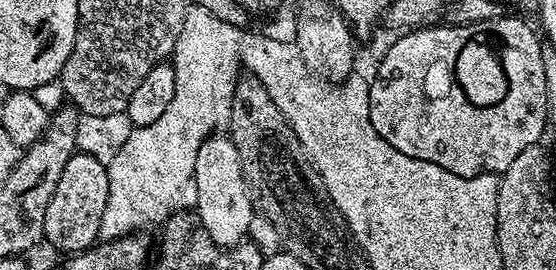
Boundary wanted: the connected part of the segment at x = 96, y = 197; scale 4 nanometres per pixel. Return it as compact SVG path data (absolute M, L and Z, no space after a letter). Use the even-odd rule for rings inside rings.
M75 152L72 158L68 158L68 166L64 166L64 174L60 174L60 182L56 182L56 190L44 214L42 235L45 243L65 254L77 254L95 247L100 222L104 218L104 202L108 202L106 165L88 154Z

